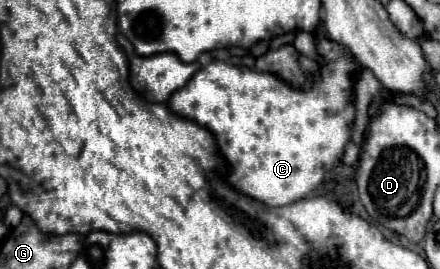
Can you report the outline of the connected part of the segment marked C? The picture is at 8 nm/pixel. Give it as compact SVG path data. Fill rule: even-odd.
M320 37L318 51L324 55L326 65L320 69L320 79L316 79L316 85L308 93L292 89L286 85L286 81L270 73L258 73L244 67L234 67L224 61L212 61L194 73L188 85L178 89L168 101L168 109L172 113L198 123L214 135L216 147L228 163L226 183L268 207L288 205L316 189L336 163L338 155L344 151L344 145L350 137L350 123L354 121L350 89L354 87L352 75L358 67L354 65L352 55L330 39Z

